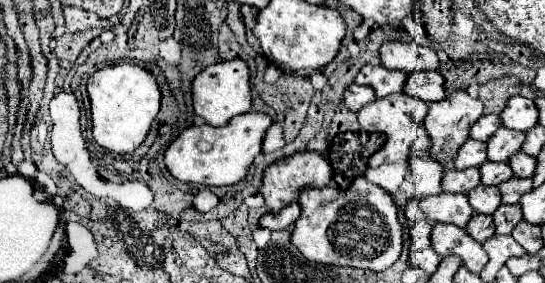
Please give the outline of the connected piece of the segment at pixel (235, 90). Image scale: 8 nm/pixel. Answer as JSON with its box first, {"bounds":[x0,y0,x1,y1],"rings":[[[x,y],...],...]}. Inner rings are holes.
{"bounds":[193,59,251,127],"rings":[[[241,59],[213,63],[193,79],[193,109],[199,117],[205,119],[205,123],[213,127],[225,127],[233,117],[249,113],[251,107],[251,75],[247,63]]]}

